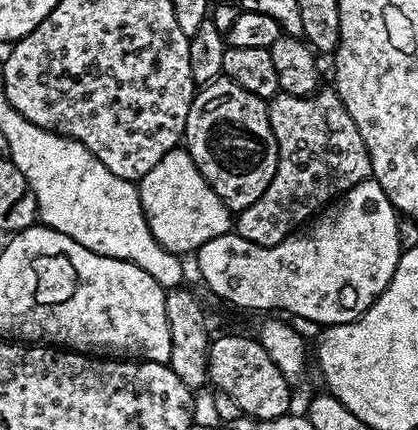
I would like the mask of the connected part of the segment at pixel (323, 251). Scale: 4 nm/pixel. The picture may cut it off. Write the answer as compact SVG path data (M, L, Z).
M368 179L357 183L348 193L343 194L334 203L328 205L310 222L309 227L300 228L292 233L290 237L273 247L261 247L257 243L249 243L249 239L245 239L240 233L232 231L225 235L217 235L217 239L209 239L209 243L205 243L194 254L193 260L199 264L199 273L203 276L204 283L217 296L224 297L229 304L236 305L239 309L284 309L285 312L292 313L295 317L304 317L307 321L316 321L319 327L340 325L341 323L356 321L381 295L381 291L385 291L385 287L393 279L393 271L397 267L401 252L398 220L400 221L400 218L397 216L395 208L389 203L385 191L381 191L381 187L373 179Z

